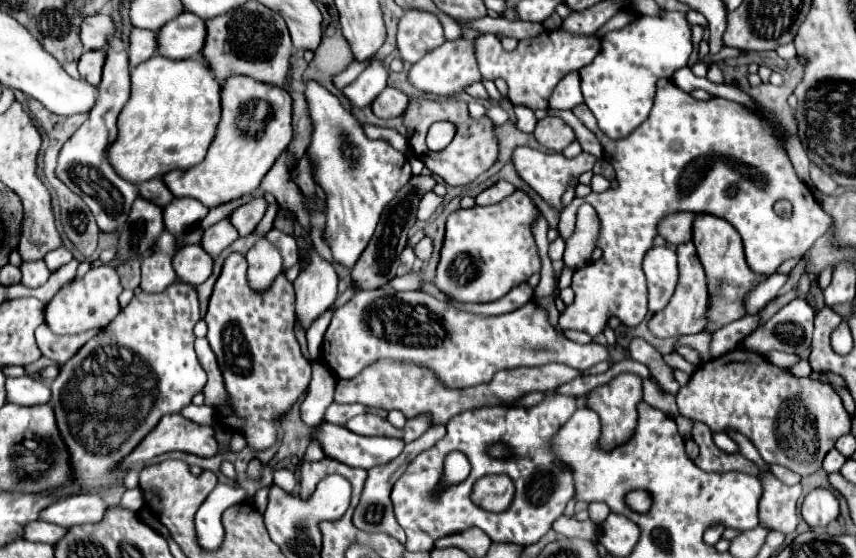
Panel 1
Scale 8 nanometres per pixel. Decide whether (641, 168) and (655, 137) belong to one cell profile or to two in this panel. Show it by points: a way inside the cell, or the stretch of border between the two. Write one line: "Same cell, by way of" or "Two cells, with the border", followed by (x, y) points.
Same cell, by way of (648, 152)

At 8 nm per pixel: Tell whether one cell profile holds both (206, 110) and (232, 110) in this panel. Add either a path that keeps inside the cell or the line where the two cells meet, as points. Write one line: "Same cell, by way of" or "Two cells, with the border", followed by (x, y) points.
Two cells, with the border (163, 177), (169, 174), (169, 171), (189, 170), (191, 167), (201, 163), (207, 156), (209, 147), (215, 140), (217, 127), (221, 120), (222, 84)

